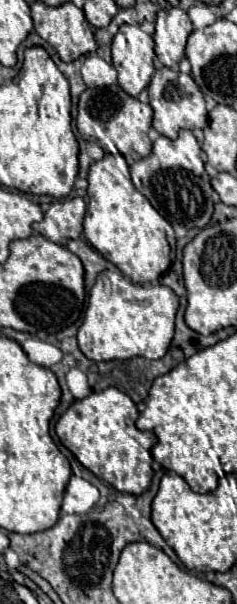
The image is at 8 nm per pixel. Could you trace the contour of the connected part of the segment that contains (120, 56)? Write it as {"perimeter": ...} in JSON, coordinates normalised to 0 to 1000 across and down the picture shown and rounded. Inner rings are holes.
{"perimeter":[[[511,41],[485,65],[477,65],[477,108],[485,108],[494,124],[502,124],[502,141],[553,161],[578,161],[637,134],[637,124],[654,118],[654,111],[646,111],[646,98],[654,98],[646,78],[654,78],[646,61],[612,51],[595,51],[586,45],[570,45],[570,41]]]}

